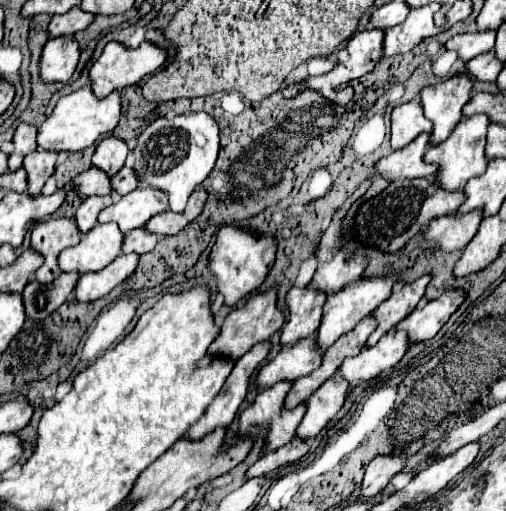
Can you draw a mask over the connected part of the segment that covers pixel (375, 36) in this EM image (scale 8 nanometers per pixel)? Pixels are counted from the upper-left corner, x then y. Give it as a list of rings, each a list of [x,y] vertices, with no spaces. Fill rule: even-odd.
[[[368,28],[364,32],[358,32],[350,38],[348,48],[350,60],[348,62],[338,62],[334,70],[330,70],[324,76],[314,76],[304,82],[296,82],[288,88],[284,88],[284,96],[292,98],[296,96],[302,88],[314,88],[320,90],[328,100],[334,100],[334,88],[340,84],[348,84],[370,70],[382,60],[384,56],[384,30],[378,28]]]

